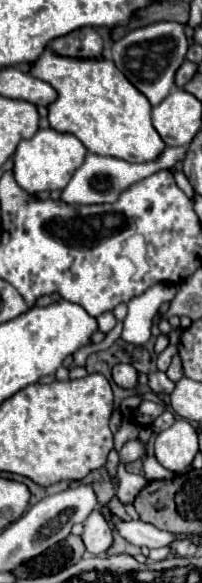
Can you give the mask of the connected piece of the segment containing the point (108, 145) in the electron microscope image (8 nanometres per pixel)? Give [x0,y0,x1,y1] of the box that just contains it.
[31,49,167,163]

